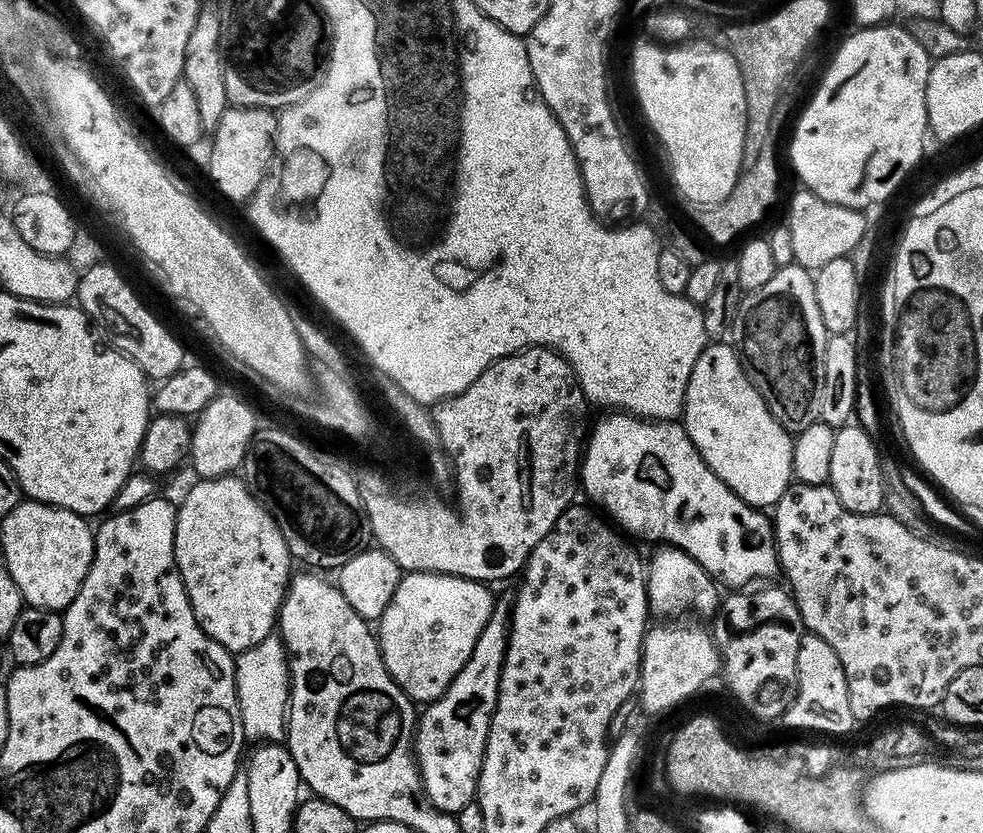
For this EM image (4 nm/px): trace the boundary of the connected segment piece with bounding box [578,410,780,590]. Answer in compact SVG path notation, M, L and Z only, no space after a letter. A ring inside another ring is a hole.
M619 410L604 415L608 416L602 417L597 424L595 421L587 433L578 473L583 495L585 492L593 500L593 505L601 504L596 506L603 509L629 537L660 540L656 542L681 548L725 589L740 590L751 585L748 583L755 576L772 576L780 572L776 529L769 513L738 498L738 494L734 494L734 490L706 466L683 423L642 420Z

